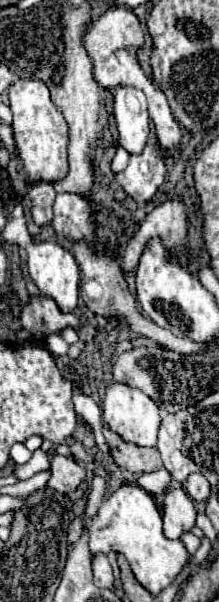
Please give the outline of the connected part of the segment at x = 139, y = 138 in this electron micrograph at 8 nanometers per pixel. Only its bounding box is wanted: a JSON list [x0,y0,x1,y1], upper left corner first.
[112,87,150,155]

